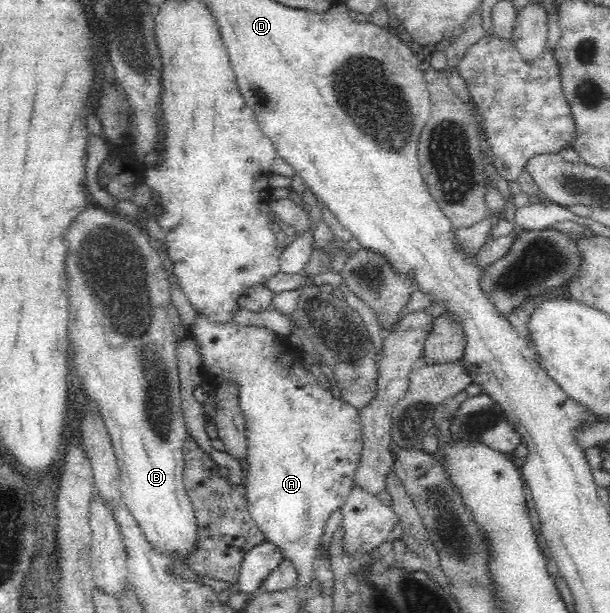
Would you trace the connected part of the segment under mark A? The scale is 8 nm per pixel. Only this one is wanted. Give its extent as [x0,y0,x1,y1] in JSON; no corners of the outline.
[190,315,362,586]

